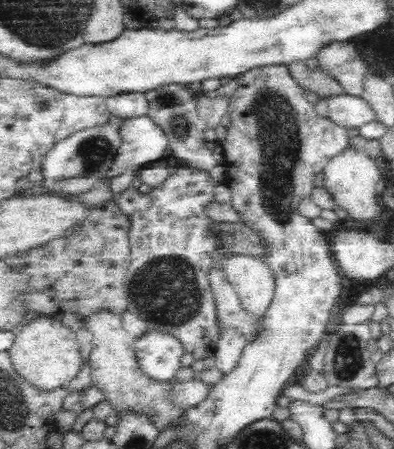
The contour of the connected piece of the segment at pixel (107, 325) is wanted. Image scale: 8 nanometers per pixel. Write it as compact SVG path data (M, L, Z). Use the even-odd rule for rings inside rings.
M99 309L83 318L82 326L92 334L89 371L92 384L103 391L105 399L113 405L115 415L121 411L135 409L151 415L159 431L178 419L183 410L175 408L169 400L171 383L160 383L149 378L137 365L134 351L135 337L123 328L121 313L109 309Z

